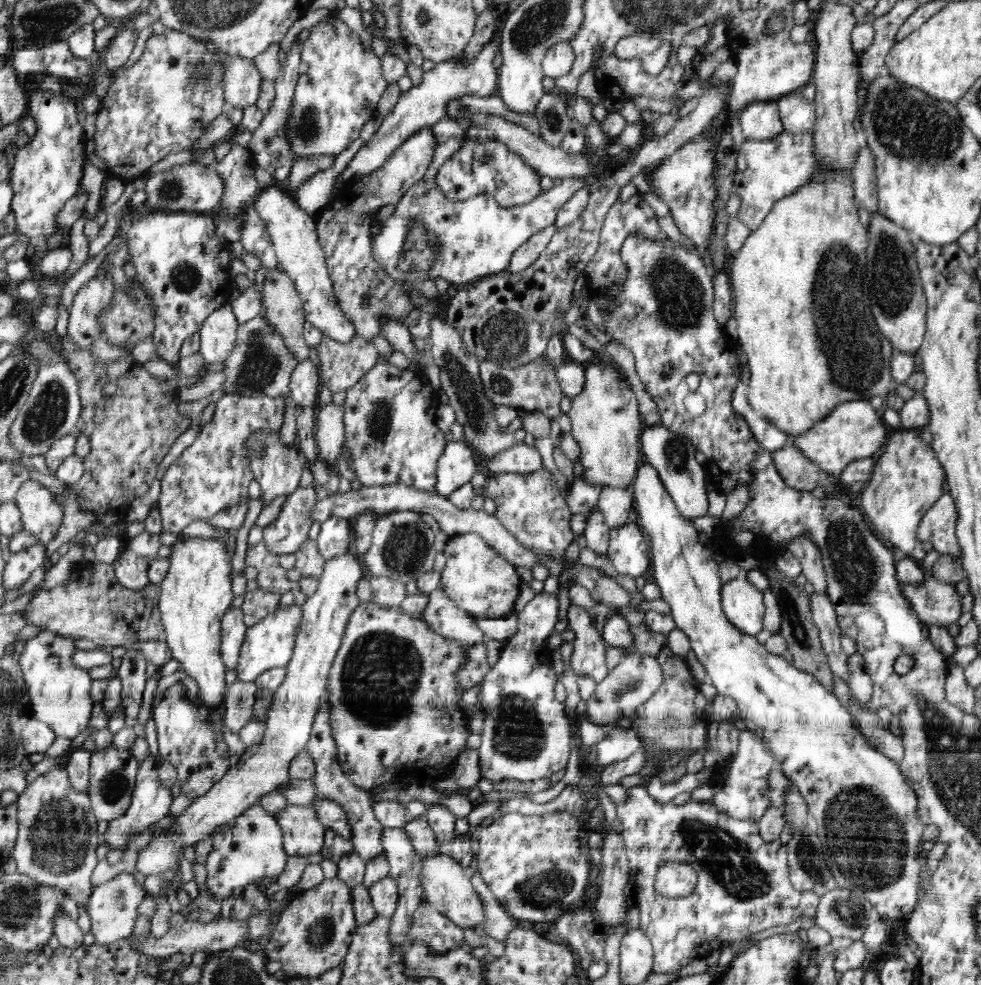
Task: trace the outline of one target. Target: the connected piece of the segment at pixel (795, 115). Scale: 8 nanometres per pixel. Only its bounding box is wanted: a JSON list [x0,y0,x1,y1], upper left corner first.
[776,93,815,133]

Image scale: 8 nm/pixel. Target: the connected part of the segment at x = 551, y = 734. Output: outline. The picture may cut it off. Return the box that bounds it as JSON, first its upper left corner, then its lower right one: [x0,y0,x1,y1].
[477,591,575,784]

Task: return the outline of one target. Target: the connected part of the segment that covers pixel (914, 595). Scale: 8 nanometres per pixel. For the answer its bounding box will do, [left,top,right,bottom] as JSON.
[900,575,962,626]

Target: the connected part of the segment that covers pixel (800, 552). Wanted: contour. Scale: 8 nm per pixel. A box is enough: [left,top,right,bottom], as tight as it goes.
[786,536,826,594]

